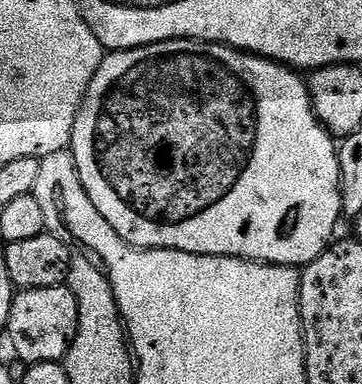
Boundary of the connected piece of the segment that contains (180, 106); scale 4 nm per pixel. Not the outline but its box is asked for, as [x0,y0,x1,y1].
[69,38,343,268]

